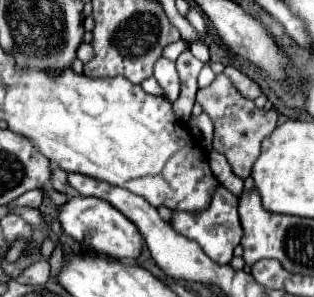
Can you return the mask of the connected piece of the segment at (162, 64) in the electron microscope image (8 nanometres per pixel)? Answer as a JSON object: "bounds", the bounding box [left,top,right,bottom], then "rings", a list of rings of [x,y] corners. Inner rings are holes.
{"bounds":[153,58,179,102],"rings":[[[159,58],[155,64],[155,74],[153,74],[159,82],[159,86],[163,88],[163,96],[169,102],[175,102],[179,96],[179,76],[175,70],[175,62]]]}

